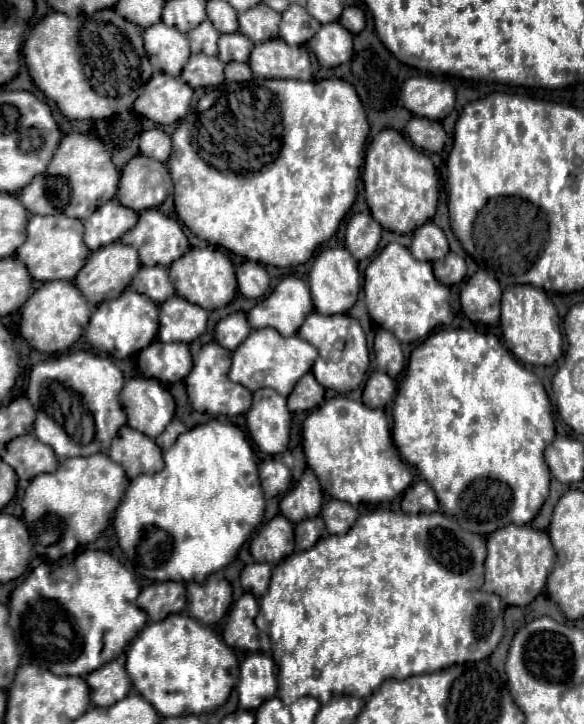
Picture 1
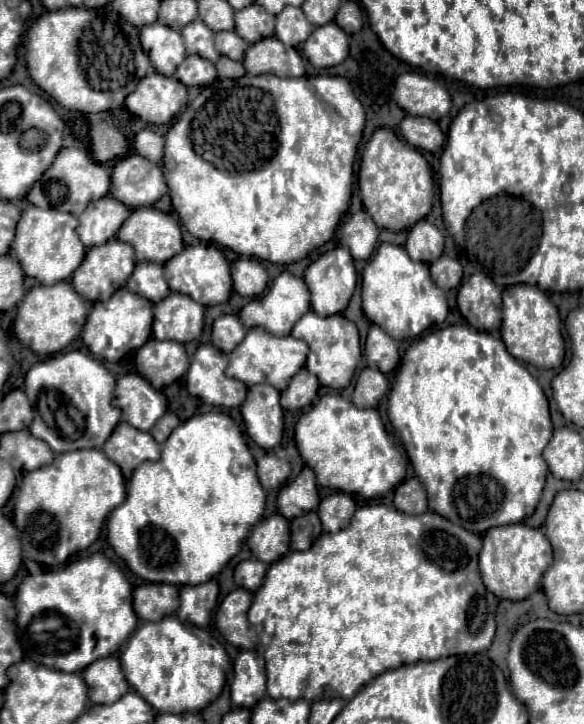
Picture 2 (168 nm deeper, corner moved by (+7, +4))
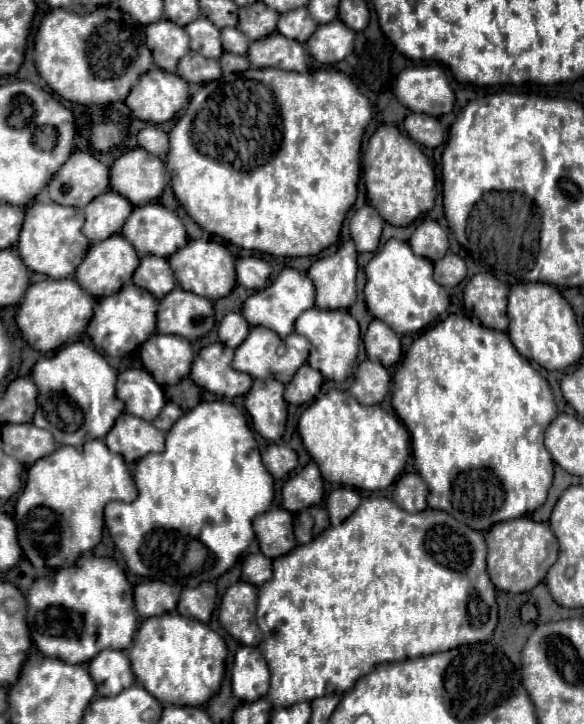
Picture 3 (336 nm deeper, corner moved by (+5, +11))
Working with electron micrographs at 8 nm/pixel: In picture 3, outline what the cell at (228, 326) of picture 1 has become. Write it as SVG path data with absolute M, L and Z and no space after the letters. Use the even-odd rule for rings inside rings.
M228 313L224 315L224 319L220 321L218 327L218 337L224 345L236 349L248 335L248 323L244 321L244 317L240 313Z

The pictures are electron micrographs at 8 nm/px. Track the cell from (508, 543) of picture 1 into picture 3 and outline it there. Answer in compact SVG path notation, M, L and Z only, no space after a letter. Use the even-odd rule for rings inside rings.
M520 517L514 521L502 521L492 525L490 531L484 533L488 543L488 575L492 583L510 593L524 593L538 585L546 569L558 557L558 541L550 531L548 523L536 523L530 517Z

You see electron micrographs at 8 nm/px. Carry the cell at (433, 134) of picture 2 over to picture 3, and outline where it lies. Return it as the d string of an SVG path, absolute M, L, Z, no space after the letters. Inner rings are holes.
M410 113L404 119L404 129L416 143L430 149L438 147L444 141L444 129L440 121L436 117L428 117L426 113Z

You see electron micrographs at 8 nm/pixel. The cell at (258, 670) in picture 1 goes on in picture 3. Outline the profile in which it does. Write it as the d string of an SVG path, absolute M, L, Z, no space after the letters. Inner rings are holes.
M242 645L236 651L232 669L232 691L242 701L256 701L266 697L270 685L270 671L258 647Z

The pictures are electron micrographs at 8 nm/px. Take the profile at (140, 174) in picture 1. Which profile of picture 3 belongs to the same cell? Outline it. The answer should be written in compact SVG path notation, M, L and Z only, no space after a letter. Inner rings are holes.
M140 147L120 155L110 169L112 191L128 197L132 205L156 201L166 183L168 171L164 163Z

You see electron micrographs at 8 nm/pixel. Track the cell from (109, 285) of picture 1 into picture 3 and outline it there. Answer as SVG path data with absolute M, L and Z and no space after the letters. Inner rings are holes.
M112 235L100 243L90 245L88 255L84 257L84 261L76 269L76 281L92 297L102 299L102 297L116 293L122 285L130 283L132 273L134 273L138 263L140 263L140 259L138 259L136 249L132 249L132 245L128 245L128 241L124 241L122 235Z

